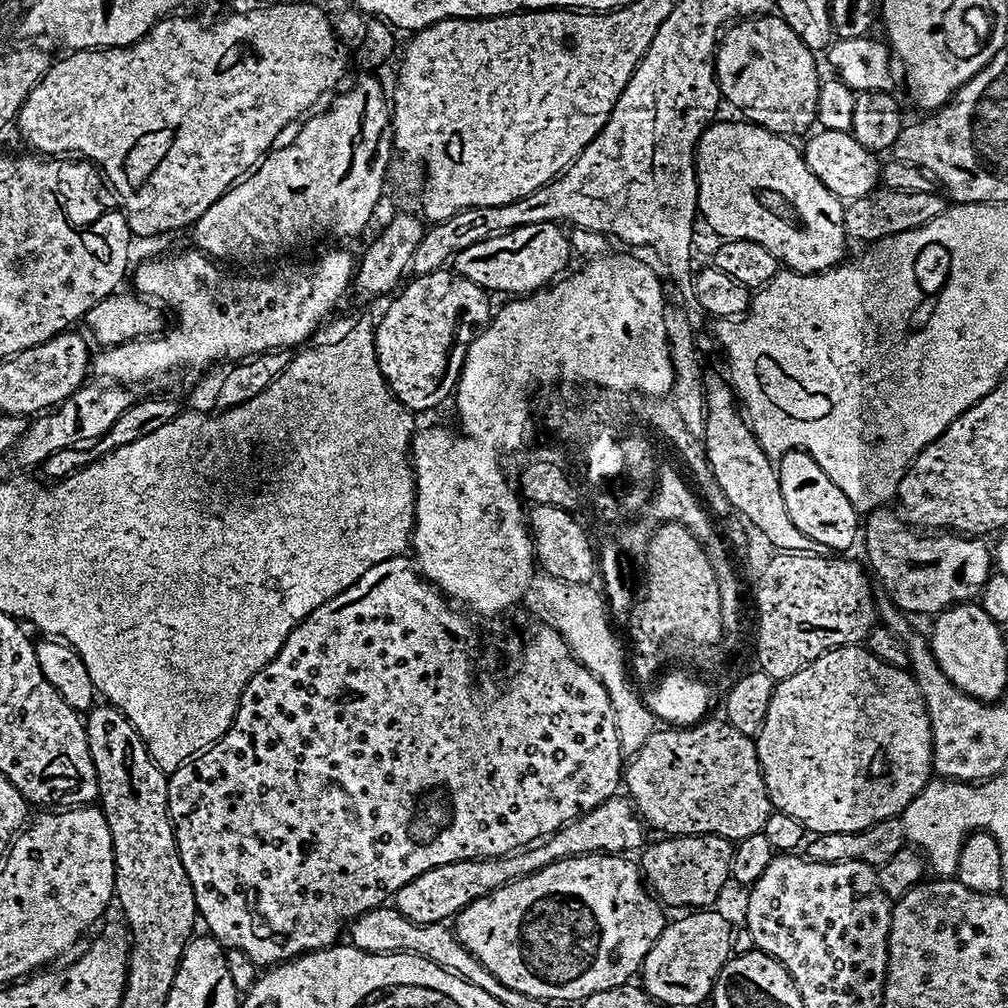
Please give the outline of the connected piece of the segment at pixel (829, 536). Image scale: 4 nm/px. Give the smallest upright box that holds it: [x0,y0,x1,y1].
[778,450,861,548]

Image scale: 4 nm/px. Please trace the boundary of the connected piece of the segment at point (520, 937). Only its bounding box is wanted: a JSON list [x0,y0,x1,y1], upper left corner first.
[454,854,666,1002]

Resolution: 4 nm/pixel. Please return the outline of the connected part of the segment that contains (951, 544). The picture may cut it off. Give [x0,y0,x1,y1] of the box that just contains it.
[868,515,994,614]

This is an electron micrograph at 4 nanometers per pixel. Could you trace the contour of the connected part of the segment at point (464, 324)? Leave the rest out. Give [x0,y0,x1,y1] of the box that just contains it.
[373,273,492,414]

